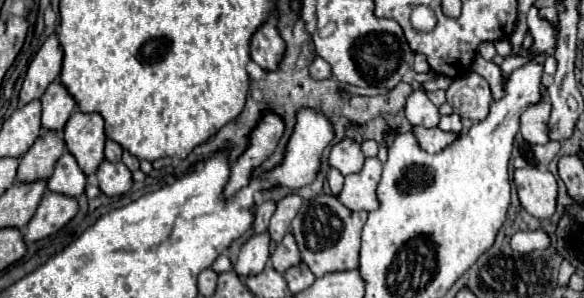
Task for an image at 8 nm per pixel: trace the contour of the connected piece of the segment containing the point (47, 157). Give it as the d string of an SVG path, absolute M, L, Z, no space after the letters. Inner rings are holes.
M42 129L36 143L28 149L28 153L24 153L20 157L20 167L18 167L16 179L20 183L48 179L52 175L52 171L54 171L56 161L60 159L60 155L64 151L66 151L66 145L64 145L62 133ZM30 167L34 167L34 171Z

